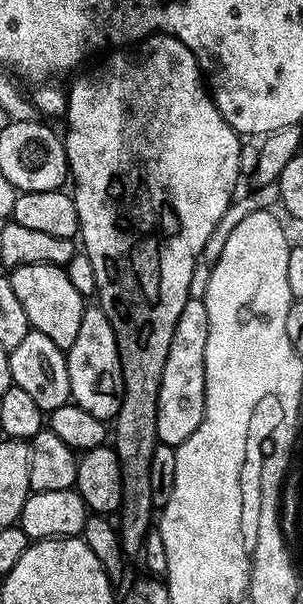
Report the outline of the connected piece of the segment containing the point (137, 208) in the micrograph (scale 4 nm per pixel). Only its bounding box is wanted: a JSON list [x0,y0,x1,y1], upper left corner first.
[63,35,242,557]

